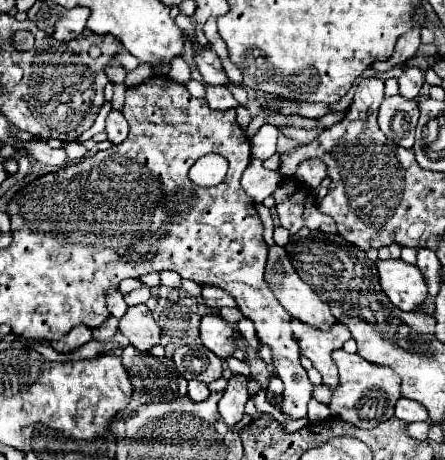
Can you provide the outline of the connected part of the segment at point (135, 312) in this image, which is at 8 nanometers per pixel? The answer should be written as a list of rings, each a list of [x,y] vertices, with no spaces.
[[[145,305],[129,307],[119,321],[119,331],[137,351],[149,351],[161,339],[161,329]]]

